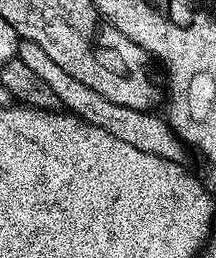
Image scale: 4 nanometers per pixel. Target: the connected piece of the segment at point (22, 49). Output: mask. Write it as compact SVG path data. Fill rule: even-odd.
M19 42L17 58L22 59L24 65L28 65L28 69L33 69L50 86L52 93L56 93L59 104L69 114L78 116L88 125L96 125L96 129L104 129L104 133L112 133L112 137L141 149L143 153L171 159L173 163L183 162L184 144L165 118L157 119L154 113L137 111L128 105L116 105L116 101L108 101L108 97L96 93L96 89L88 89L88 85L80 85L80 81L76 81L76 77L70 76L65 69L60 69L60 65L56 65L56 61L52 61L52 57L48 57L48 53L40 49L40 45Z

